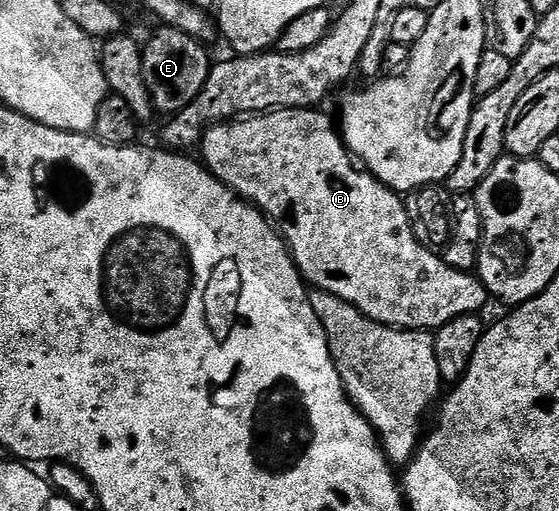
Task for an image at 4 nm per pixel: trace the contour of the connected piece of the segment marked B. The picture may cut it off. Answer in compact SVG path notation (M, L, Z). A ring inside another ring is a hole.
M322 109L309 110L269 110L240 116L234 120L224 120L207 128L206 134L201 139L202 161L205 163L211 175L219 178L229 189L235 191L244 202L254 204L264 214L275 218L287 218L287 223L281 226L281 233L290 249L299 270L303 273L304 282L310 284L315 290L324 290L327 294L333 294L353 304L366 318L371 318L383 326L394 326L400 330L425 330L434 332L440 326L449 324L457 316L466 314L479 314L482 306L489 302L489 295L474 273L466 270L458 270L448 264L446 257L440 256L428 246L422 246L415 239L415 233L411 227L411 221L407 215L404 199L394 190L390 190L383 182L380 182L374 174L368 172L362 165L357 164L346 144L343 142L342 133L331 123L327 114L322 114Z

